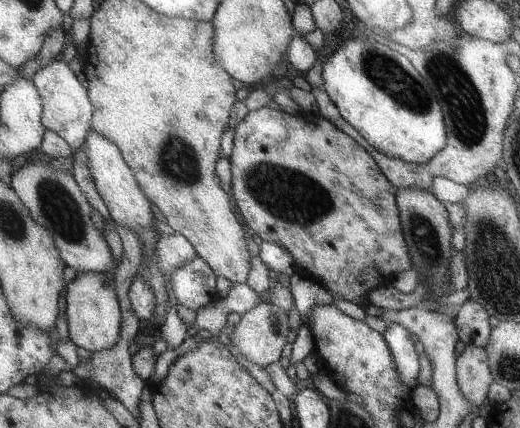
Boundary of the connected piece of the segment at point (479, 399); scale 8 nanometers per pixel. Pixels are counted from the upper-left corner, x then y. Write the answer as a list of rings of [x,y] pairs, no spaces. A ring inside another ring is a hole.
[[[466,346],[464,352],[457,360],[457,377],[459,378],[459,385],[468,401],[483,406],[488,400],[488,390],[490,384],[495,381],[491,371],[491,364],[489,362],[489,354],[486,347]]]

